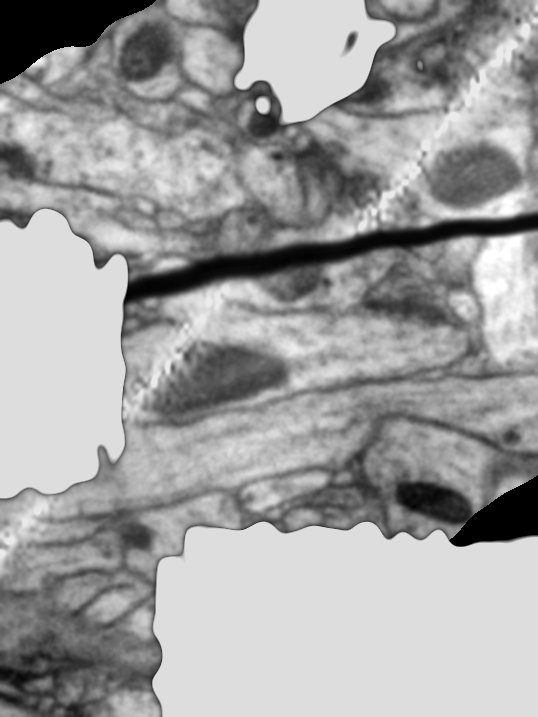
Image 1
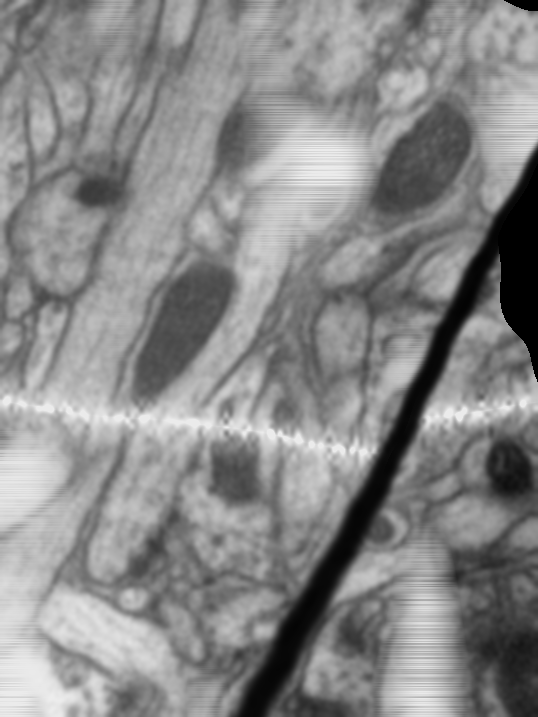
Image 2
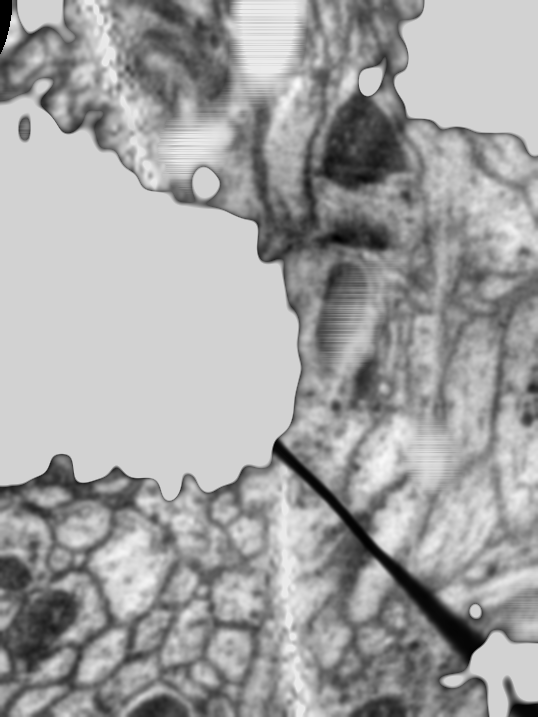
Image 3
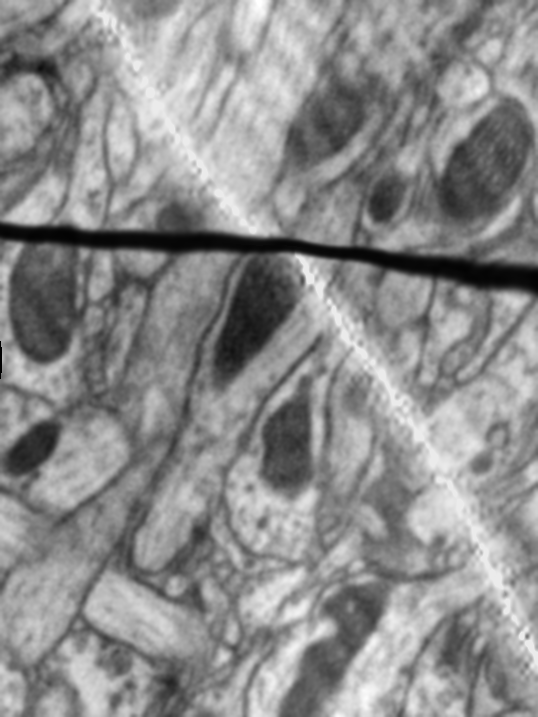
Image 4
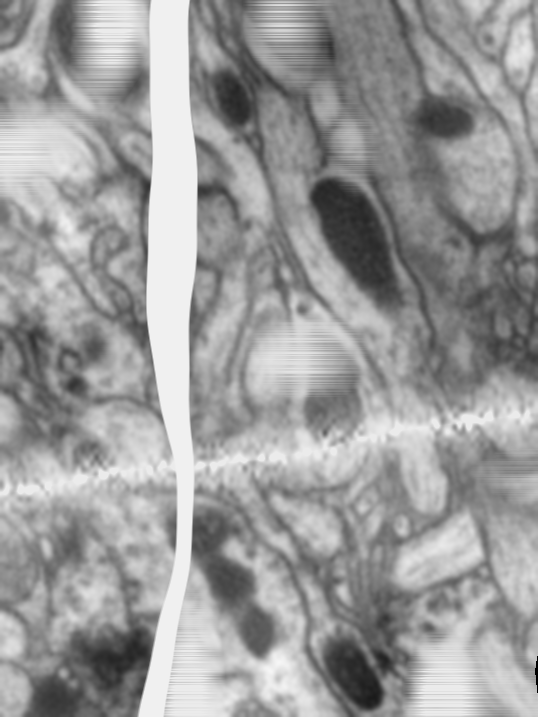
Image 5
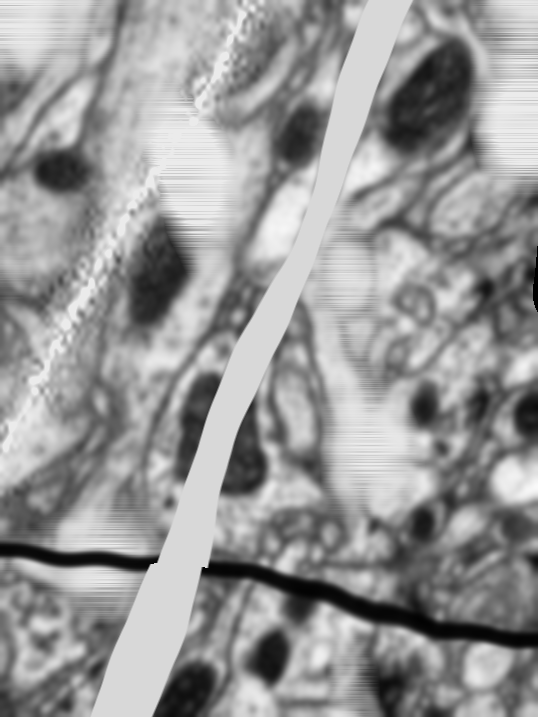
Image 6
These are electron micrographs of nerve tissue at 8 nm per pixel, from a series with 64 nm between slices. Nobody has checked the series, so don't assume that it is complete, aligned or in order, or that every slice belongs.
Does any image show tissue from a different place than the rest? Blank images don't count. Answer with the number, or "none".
3

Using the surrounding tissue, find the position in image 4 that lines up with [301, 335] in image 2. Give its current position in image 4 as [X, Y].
[362, 301]

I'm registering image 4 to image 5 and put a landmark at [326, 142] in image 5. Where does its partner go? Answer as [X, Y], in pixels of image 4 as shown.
[283, 231]

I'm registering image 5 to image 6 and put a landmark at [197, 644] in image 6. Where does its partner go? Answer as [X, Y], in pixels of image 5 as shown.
[341, 615]

